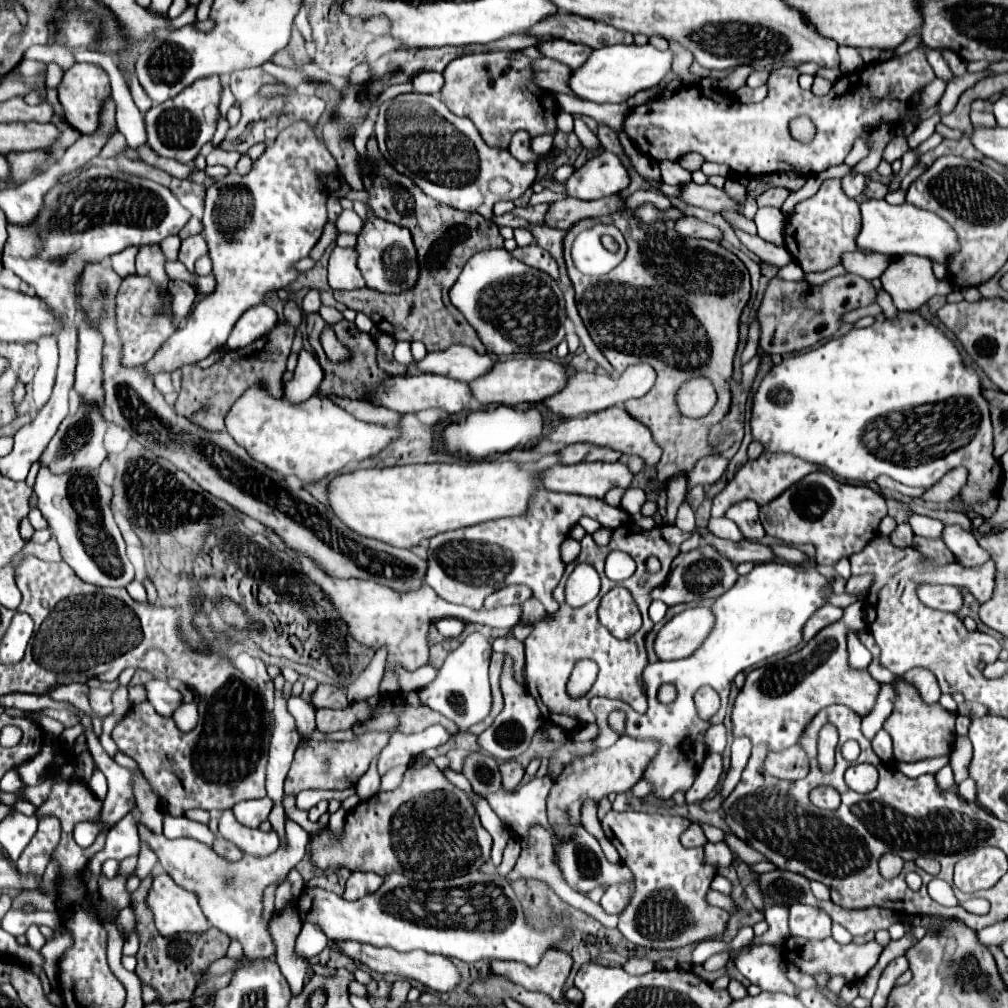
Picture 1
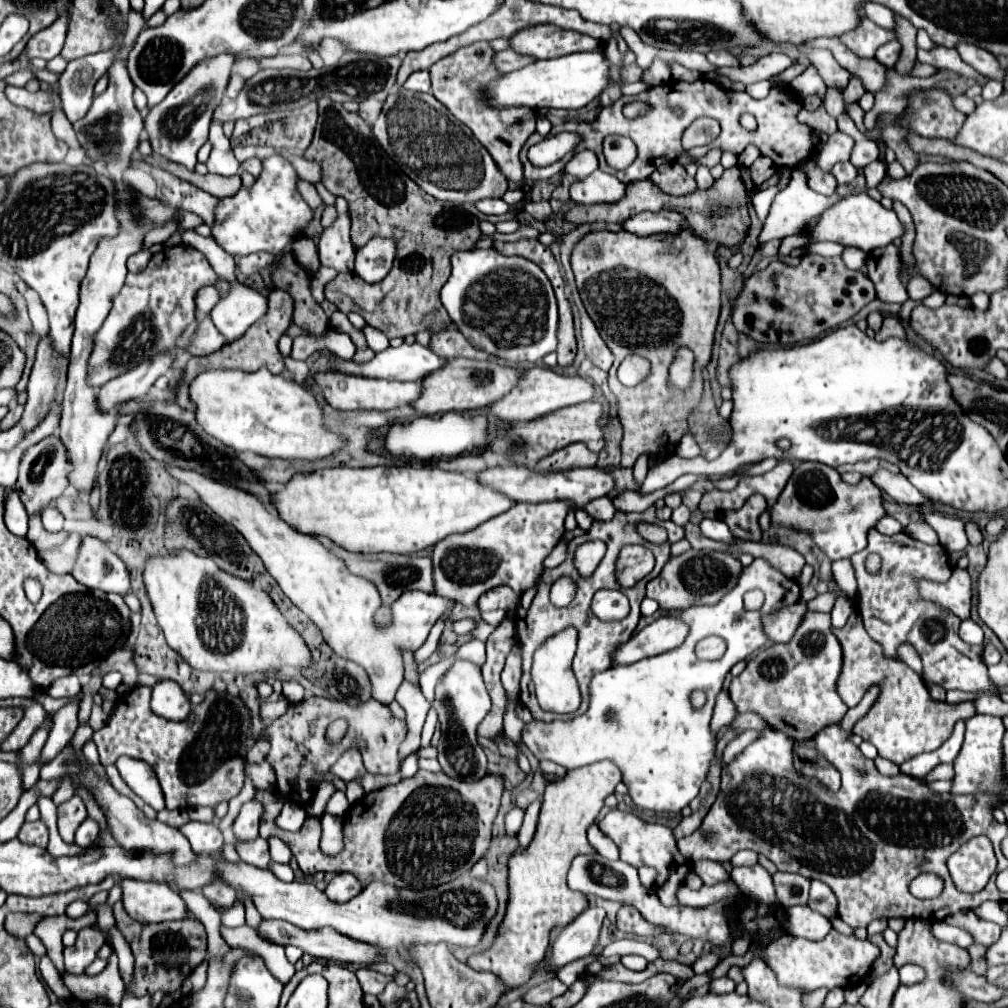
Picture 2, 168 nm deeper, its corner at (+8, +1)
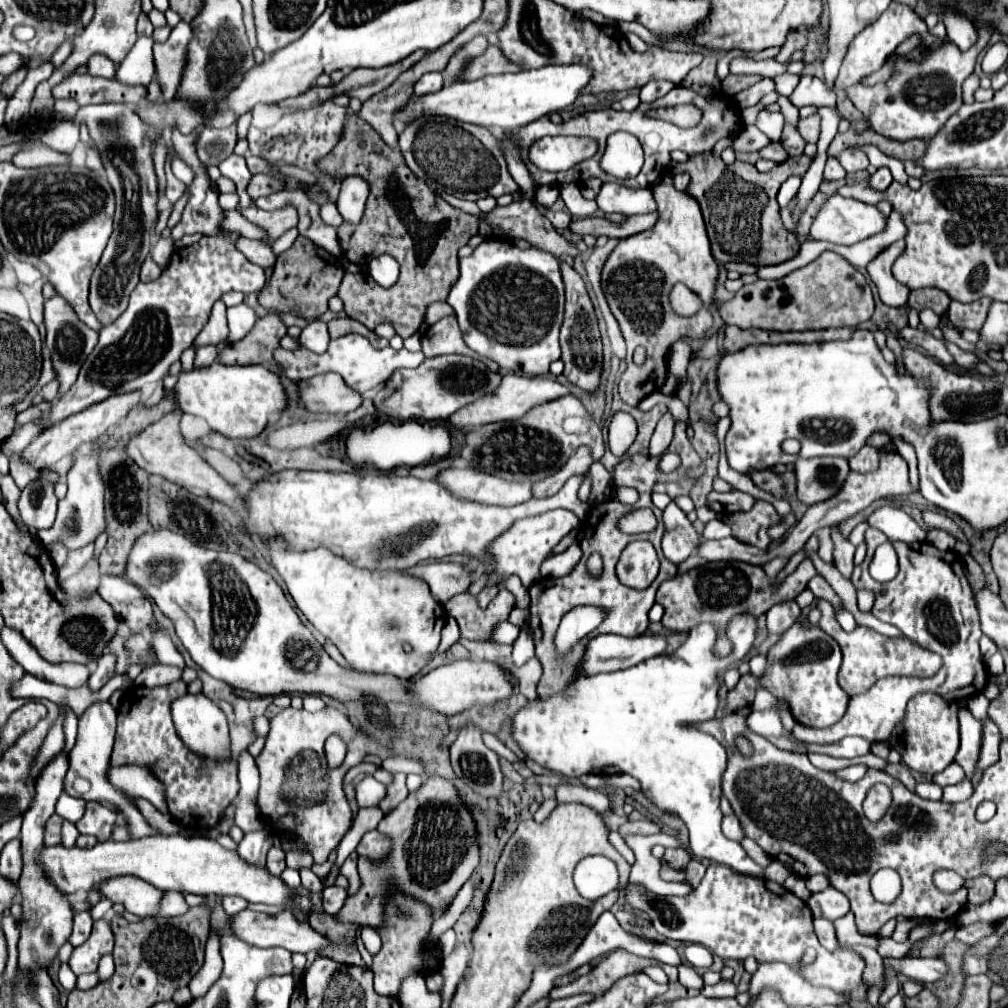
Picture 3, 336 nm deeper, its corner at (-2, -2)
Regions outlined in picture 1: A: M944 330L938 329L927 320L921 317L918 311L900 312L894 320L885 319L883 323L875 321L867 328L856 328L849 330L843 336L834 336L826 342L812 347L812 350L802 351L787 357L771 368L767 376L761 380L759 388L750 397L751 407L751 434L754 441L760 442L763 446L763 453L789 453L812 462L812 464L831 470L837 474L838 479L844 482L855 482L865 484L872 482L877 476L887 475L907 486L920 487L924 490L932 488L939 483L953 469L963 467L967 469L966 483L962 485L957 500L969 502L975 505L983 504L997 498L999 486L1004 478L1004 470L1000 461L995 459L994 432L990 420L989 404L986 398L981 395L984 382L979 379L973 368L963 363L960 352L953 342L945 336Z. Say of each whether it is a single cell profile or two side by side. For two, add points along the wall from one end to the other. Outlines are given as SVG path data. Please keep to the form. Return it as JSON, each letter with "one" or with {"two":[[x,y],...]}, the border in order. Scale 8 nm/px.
{"A":"one"}

